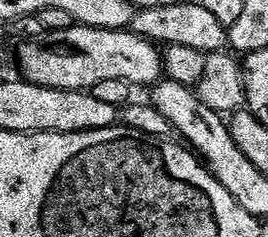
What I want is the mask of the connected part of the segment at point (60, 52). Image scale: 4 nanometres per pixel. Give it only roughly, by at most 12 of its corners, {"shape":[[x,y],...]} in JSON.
{"shape":[[92,29],[26,40],[20,76],[92,91],[162,80],[158,46],[135,32]]}

